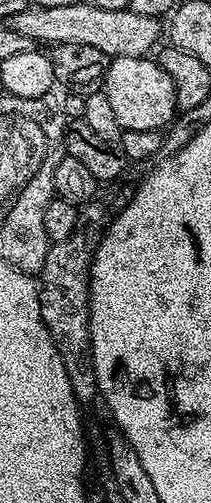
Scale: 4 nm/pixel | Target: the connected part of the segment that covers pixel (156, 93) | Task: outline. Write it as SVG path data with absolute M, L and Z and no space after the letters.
M117 56L107 65L106 77L101 84L113 106L117 122L124 132L129 130L163 130L175 120L175 91L173 78L154 59L147 56Z

